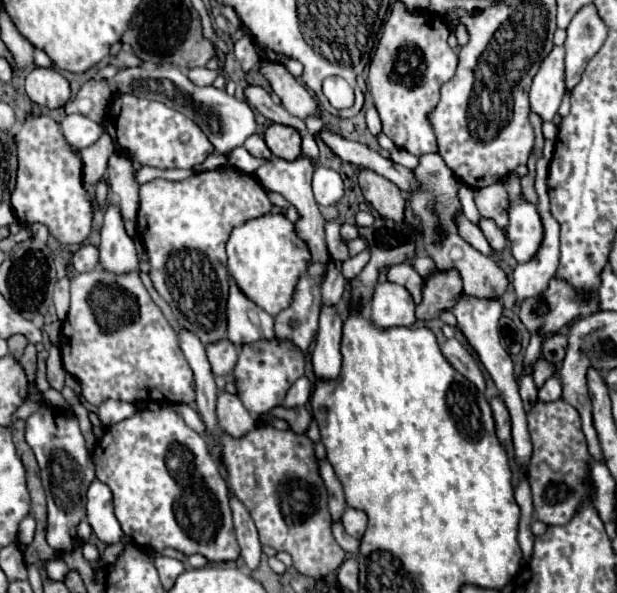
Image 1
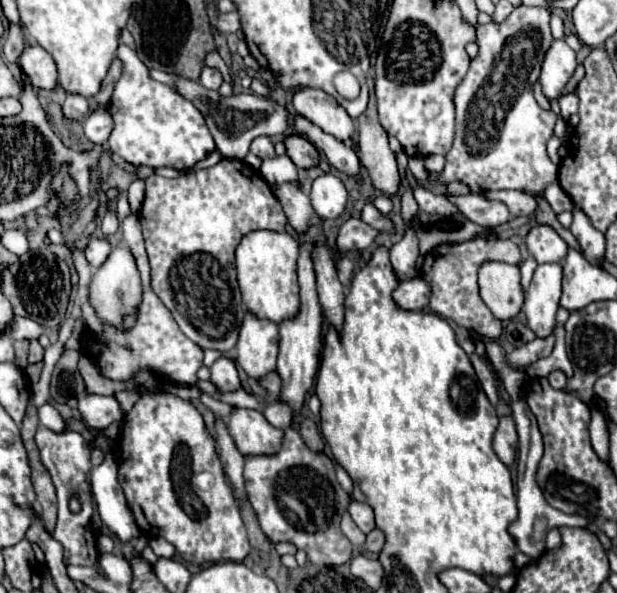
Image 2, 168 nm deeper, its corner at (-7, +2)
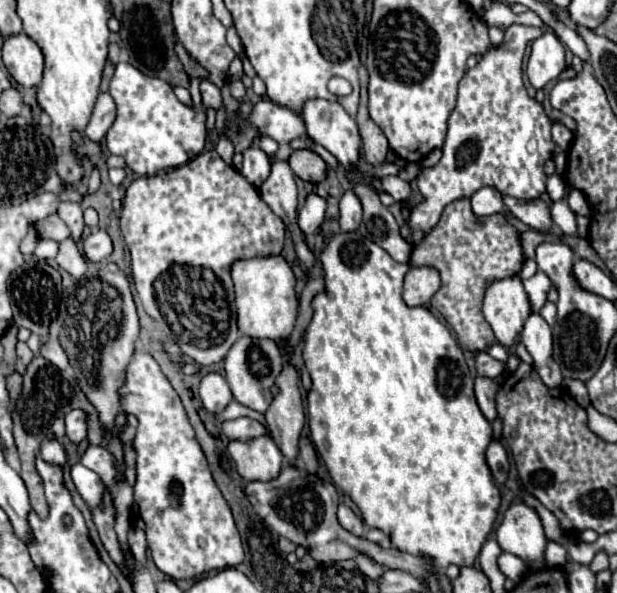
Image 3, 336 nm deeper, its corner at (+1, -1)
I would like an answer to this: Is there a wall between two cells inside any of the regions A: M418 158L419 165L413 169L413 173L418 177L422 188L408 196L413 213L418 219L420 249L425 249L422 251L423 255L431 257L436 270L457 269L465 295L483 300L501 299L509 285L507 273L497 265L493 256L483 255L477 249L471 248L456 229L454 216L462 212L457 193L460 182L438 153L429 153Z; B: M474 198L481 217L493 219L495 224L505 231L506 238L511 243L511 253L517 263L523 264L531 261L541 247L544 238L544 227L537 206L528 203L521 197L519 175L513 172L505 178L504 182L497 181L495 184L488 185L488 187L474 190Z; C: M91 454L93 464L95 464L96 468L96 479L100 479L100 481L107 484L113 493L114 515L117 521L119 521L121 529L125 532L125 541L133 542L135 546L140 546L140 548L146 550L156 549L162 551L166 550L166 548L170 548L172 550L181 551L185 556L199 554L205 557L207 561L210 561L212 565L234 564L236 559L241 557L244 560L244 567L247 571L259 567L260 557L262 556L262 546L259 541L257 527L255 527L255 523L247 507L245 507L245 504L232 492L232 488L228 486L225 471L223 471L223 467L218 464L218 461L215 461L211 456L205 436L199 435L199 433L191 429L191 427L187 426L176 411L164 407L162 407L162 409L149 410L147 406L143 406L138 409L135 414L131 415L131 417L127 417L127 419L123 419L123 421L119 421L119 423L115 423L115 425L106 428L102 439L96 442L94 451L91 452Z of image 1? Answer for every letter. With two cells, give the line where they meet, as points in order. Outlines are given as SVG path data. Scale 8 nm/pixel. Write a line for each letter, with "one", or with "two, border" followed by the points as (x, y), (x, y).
A: one
B: two, border (504, 182), (503, 186), (509, 200), (508, 224), (505, 230)
C: two, border (229, 487), (227, 489), (228, 505), (240, 556)

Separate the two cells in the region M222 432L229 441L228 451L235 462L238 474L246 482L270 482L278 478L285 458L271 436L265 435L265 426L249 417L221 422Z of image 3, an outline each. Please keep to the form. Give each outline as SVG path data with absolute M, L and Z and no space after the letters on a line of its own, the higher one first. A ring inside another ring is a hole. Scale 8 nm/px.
M249 417L221 422L221 427L228 441L250 442L265 435L265 426Z
M267 435L250 442L229 441L228 451L246 482L270 482L278 478L286 464L282 452Z

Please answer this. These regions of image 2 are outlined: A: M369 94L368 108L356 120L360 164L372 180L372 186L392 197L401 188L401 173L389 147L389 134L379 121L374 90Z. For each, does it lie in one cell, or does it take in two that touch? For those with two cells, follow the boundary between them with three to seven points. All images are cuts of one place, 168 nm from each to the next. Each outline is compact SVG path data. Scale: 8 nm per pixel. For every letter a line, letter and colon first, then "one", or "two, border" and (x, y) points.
A: one

